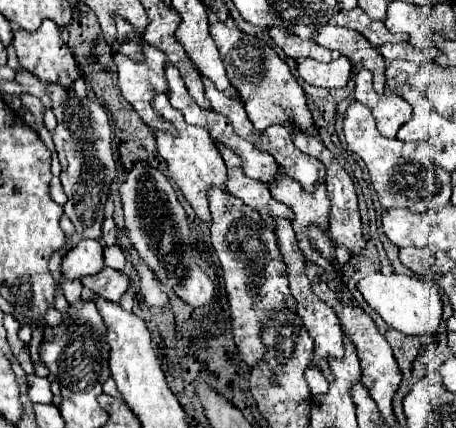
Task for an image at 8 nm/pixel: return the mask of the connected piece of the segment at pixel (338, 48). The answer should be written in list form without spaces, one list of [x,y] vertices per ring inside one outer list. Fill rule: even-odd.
[[[326,24],[324,28],[318,30],[318,36],[314,40],[320,46],[324,46],[332,52],[338,52],[338,54],[346,56],[348,60],[352,60],[354,64],[360,64],[366,70],[370,70],[374,74],[374,90],[378,94],[384,92],[384,88],[386,88],[386,84],[384,84],[386,82],[384,58],[374,46],[370,46],[366,42],[366,38],[362,38],[362,34],[340,28],[336,24]]]

